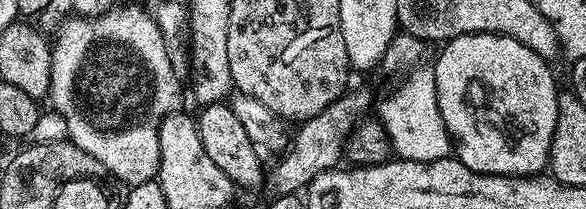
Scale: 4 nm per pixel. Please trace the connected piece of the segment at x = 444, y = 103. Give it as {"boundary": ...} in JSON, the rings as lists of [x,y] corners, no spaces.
{"boundary":[[[473,32],[463,36],[453,36],[452,39],[445,41],[441,48],[442,53],[439,54],[438,61],[433,61],[432,64],[436,82],[436,98],[456,158],[460,162],[464,162],[464,166],[468,166],[468,170],[493,176],[533,176],[541,173],[547,167],[547,160],[550,156],[550,143],[553,142],[553,132],[556,130],[558,97],[560,95],[560,88],[554,81],[554,72],[550,69],[551,65],[541,56],[537,56],[528,46],[516,42],[516,38],[501,36],[499,32]]]}

